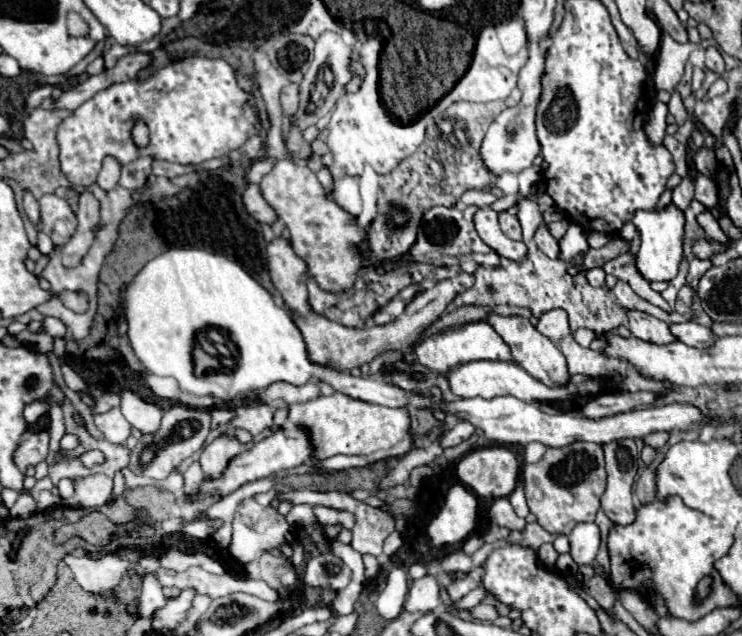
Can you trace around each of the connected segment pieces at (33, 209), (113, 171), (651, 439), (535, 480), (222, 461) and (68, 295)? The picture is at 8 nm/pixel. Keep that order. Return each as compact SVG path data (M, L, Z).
M23 190L23 192L25 192L25 194L23 194L25 214L29 216L29 220L31 220L33 224L37 224L37 222L39 222L39 204L37 204L35 196L31 196L31 192L27 192L27 190Z
M105 156L105 160L103 160L103 168L101 168L99 178L97 178L99 186L101 186L103 190L111 190L111 188L115 188L115 184L119 182L121 168L123 168L123 166L119 164L119 160L115 160L113 156Z
M653 432L653 434L649 434L649 436L645 436L643 440L645 440L645 444L649 444L649 446L653 446L653 448L657 450L657 448L661 448L661 446L665 446L665 442L667 442L667 438L669 438L669 434L667 434L667 432Z
M591 442L567 444L567 448L547 448L537 464L523 466L523 484L529 510L551 534L571 534L579 522L593 522L599 498L607 488L603 448Z
M229 432L215 438L209 446L201 450L201 458L199 458L205 478L217 478L227 468L229 460L235 458L239 452L241 452L241 442Z
M61 292L59 300L63 300L63 304L73 312L87 312L89 308L89 300L85 292Z

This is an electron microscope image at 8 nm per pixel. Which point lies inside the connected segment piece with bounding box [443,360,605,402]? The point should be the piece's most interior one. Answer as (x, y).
(487, 379)

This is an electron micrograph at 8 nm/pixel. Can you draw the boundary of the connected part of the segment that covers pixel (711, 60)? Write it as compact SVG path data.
M709 46L707 50L707 60L705 60L705 68L713 70L713 72L723 72L725 70L725 62L721 58L721 52L715 46Z

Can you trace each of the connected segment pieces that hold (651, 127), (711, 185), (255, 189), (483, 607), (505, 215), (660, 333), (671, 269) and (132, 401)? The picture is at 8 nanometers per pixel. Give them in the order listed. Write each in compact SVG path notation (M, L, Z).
M655 102L653 106L653 112L649 114L647 118L647 124L645 124L645 132L649 136L649 140L653 144L661 144L663 142L663 136L665 136L665 118L667 118L667 104L663 102Z
M695 172L695 198L707 208L713 210L717 205L717 186L711 178L703 176L701 172Z
M249 184L247 190L243 192L243 204L247 208L247 212L259 222L259 224L275 224L277 216L275 210L267 204L267 200L263 200L263 194L259 192L259 184Z
M479 604L471 610L471 614L477 618L477 620L495 620L499 614L497 614L497 608L491 606L491 604Z
M499 212L499 226L511 240L521 240L521 224L509 212Z
M627 310L627 316L629 316L629 328L631 328L633 336L637 336L641 340L647 340L653 344L669 344L669 342L677 340L669 332L669 324L665 324L645 312Z
M669 204L661 210L635 212L633 224L641 236L641 248L637 252L637 268L641 270L641 274L649 282L675 278L679 270L679 262L683 258L683 236L685 236L683 210L679 210L675 204Z
M119 392L119 398L119 408L131 426L141 430L143 434L157 432L163 416L163 410L159 406L141 400L137 392Z

